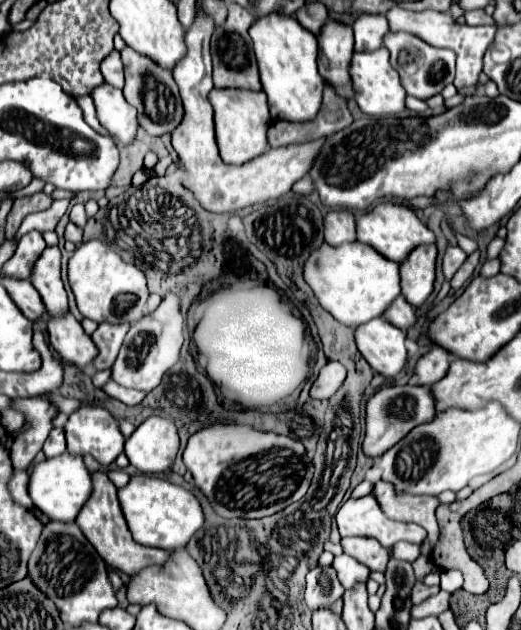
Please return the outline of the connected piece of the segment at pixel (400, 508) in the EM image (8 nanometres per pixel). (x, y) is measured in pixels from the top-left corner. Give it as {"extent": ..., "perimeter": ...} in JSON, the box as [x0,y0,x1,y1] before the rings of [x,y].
{"extent":[373,481,441,557],"perimeter":[[[385,481],[375,483],[373,495],[377,495],[377,501],[385,515],[397,521],[419,523],[427,531],[427,538],[421,543],[421,555],[431,557],[431,551],[440,534],[435,511],[441,505],[441,501],[433,495],[397,493],[397,489]]]}

